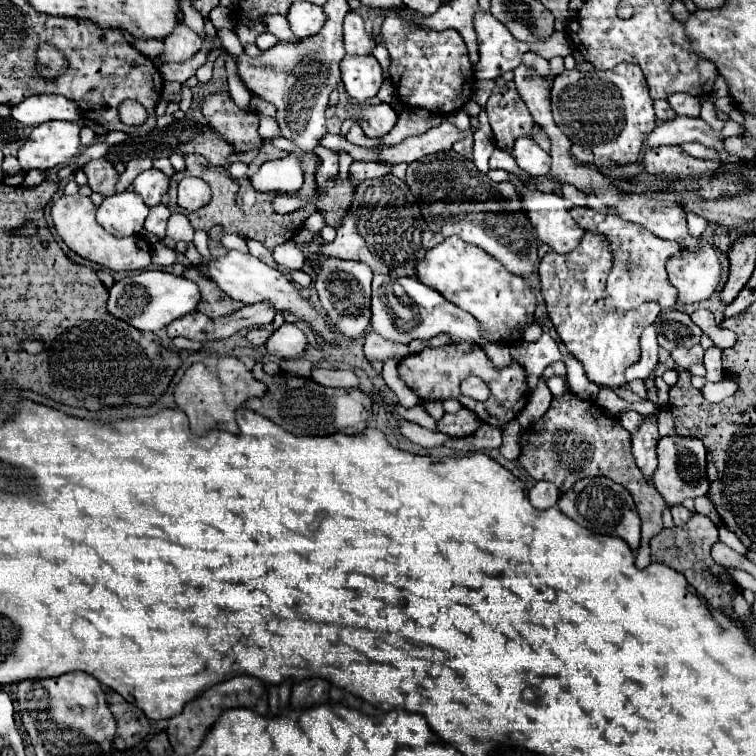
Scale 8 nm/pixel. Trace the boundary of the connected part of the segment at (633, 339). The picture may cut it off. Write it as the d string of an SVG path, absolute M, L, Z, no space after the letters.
M586 232L580 246L572 250L572 260L568 254L550 250L542 258L538 274L552 324L568 352L582 362L588 380L598 386L624 386L624 370L640 358L640 332L658 318L660 306L656 302L646 302L644 306L626 312L606 312L598 308L596 300L606 294L606 274L610 266L612 254L606 238L602 234Z

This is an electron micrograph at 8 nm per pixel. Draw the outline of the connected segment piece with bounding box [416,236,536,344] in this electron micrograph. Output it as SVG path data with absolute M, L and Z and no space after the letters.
M458 236L444 238L438 246L428 250L426 256L416 262L416 278L478 318L478 322L482 322L482 326L486 326L486 330L490 330L490 334L494 334L494 338L500 342L518 342L518 328L532 322L536 298L530 292L526 280L514 278L514 274L502 268L502 264L494 262L484 250L466 244Z

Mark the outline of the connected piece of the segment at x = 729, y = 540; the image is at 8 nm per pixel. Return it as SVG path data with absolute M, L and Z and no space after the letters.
M722 524L718 530L720 530L720 540L722 540L726 546L730 546L732 550L736 550L736 552L740 552L740 554L746 554L746 548L744 548L742 542L736 538L736 534L732 534L724 524Z

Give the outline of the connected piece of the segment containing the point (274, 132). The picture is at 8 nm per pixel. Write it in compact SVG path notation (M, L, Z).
M260 116L260 136L262 138L280 136L280 130L278 130L278 124L276 124L274 116Z

